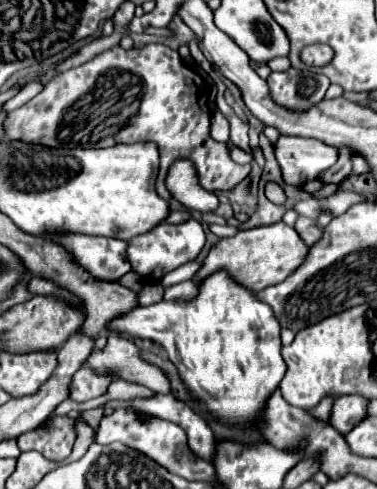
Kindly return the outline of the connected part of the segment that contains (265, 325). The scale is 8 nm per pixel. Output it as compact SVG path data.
M215 272L199 284L199 296L189 302L159 302L145 308L135 308L127 316L119 316L119 320L107 322L107 328L119 334L129 334L137 338L149 338L159 342L169 360L175 364L183 386L189 390L193 402L203 404L205 410L221 424L229 428L239 428L243 432L259 430L259 420L263 412L263 404L273 390L279 388L281 378L285 376L287 364L281 356L281 326L273 316L273 310L255 300L253 294L235 284L225 272Z

